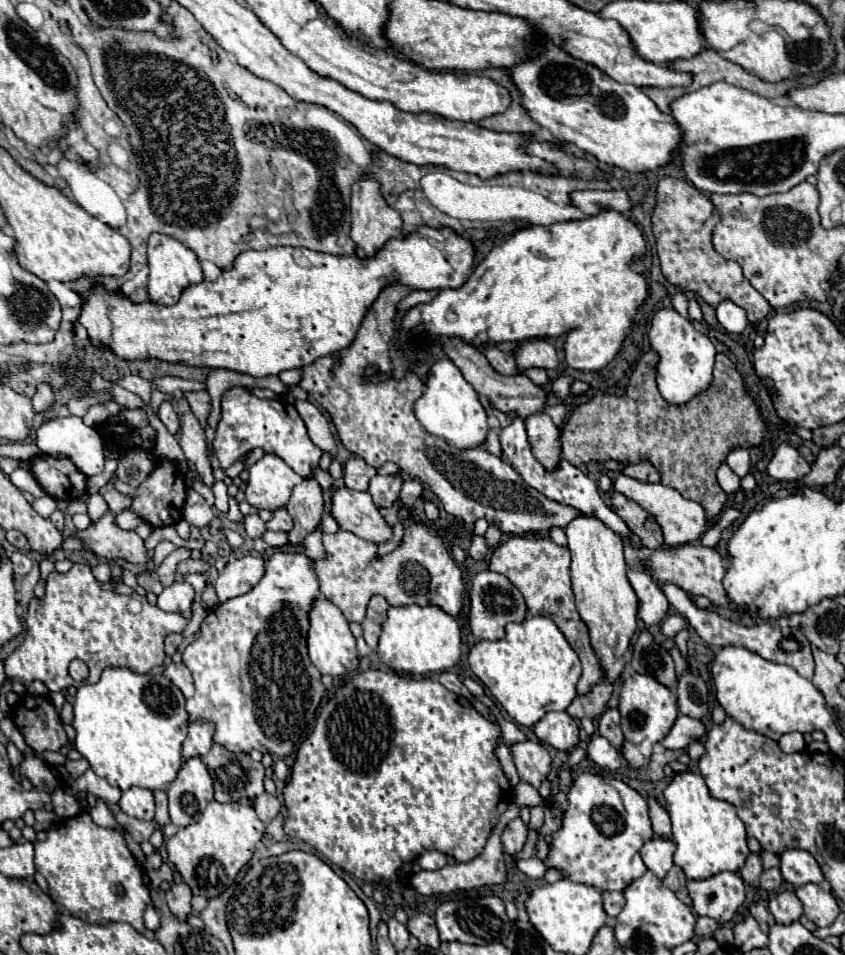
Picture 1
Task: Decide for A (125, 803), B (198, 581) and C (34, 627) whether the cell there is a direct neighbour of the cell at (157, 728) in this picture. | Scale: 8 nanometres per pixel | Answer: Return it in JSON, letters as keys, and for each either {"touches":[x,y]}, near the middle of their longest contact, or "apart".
{"A":{"touches":[139,787]},"B":"apart","C":{"touches":[116,667]}}

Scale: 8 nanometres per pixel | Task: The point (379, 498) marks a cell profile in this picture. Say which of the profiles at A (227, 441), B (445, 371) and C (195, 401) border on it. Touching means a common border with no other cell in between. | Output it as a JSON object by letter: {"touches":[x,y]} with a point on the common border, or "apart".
{"A":"apart","B":"apart","C":"apart"}

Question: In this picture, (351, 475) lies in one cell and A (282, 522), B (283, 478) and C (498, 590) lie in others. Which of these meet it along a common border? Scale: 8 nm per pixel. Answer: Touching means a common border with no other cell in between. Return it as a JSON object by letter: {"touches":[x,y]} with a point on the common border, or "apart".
{"A":"apart","B":"apart","C":"apart"}

